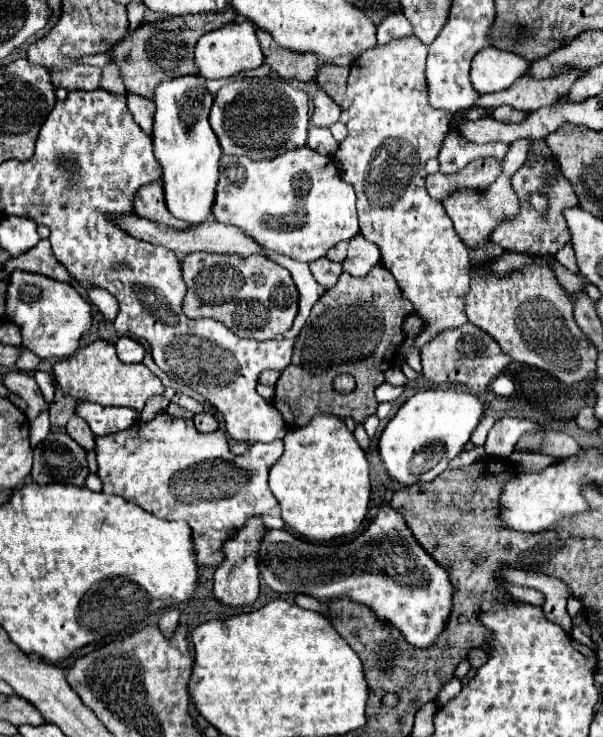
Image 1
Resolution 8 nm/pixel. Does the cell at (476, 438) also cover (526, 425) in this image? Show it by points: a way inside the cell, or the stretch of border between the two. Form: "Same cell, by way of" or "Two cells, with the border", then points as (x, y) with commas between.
Two cells, with the border (486, 446), (488, 432), (490, 432), (490, 428), (494, 426), (497, 419)

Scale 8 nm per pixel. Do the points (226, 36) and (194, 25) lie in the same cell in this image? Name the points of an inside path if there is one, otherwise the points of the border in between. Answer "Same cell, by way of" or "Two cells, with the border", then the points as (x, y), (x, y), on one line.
Two cells, with the border (197, 75), (197, 70), (193, 63), (196, 42), (204, 34), (213, 32), (238, 19)

